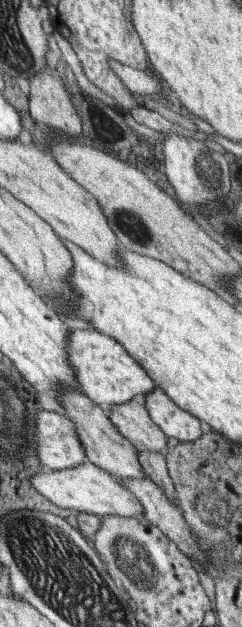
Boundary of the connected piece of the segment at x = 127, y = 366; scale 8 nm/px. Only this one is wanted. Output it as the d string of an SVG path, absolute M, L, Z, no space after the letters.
M93 327L75 330L67 339L67 359L74 367L79 391L97 404L121 405L133 400L135 395L151 391L155 380L145 375L145 370L118 340L103 334Z

